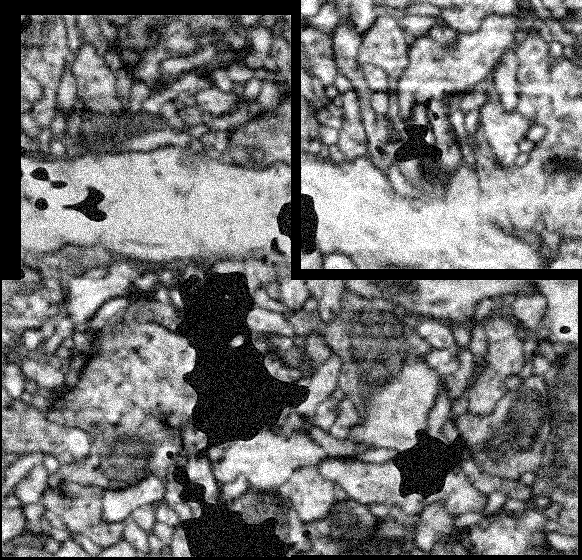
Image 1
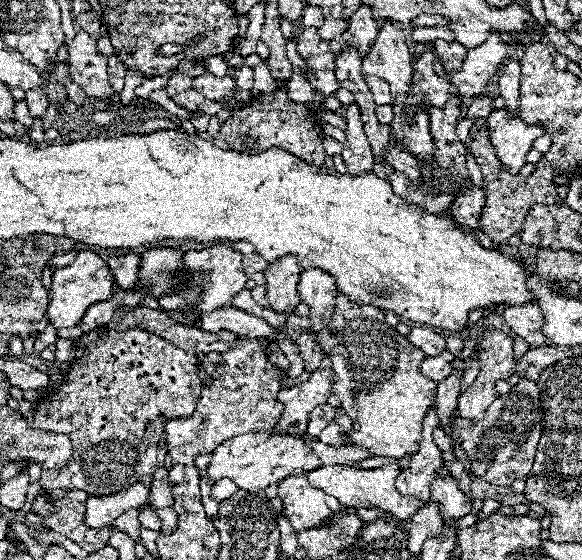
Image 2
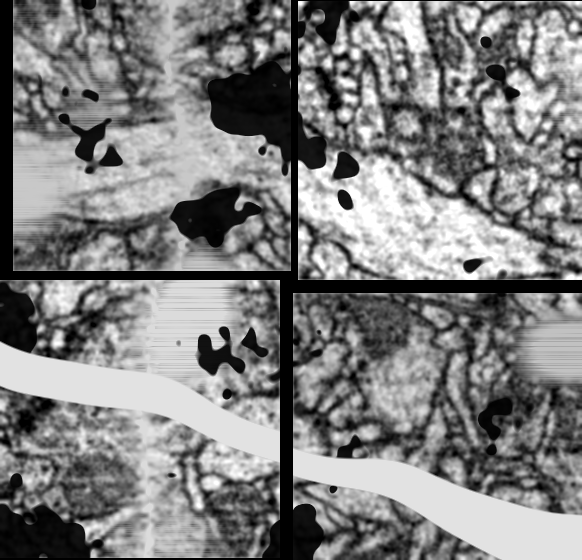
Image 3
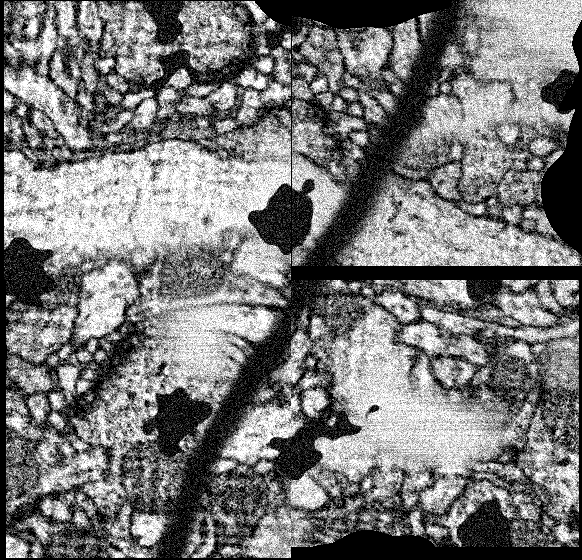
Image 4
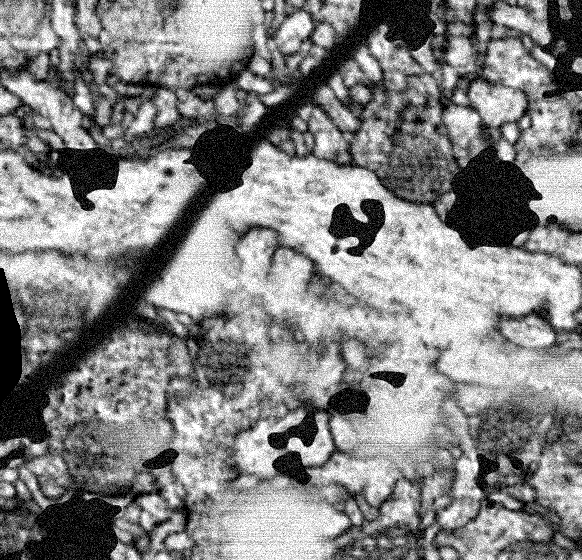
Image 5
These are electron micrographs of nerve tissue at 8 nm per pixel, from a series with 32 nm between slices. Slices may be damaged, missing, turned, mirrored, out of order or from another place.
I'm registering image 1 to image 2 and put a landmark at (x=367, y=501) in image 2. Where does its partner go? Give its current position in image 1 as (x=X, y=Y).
(x=376, y=495)

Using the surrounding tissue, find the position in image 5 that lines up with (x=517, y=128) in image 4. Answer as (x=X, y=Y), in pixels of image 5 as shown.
(x=513, y=150)

